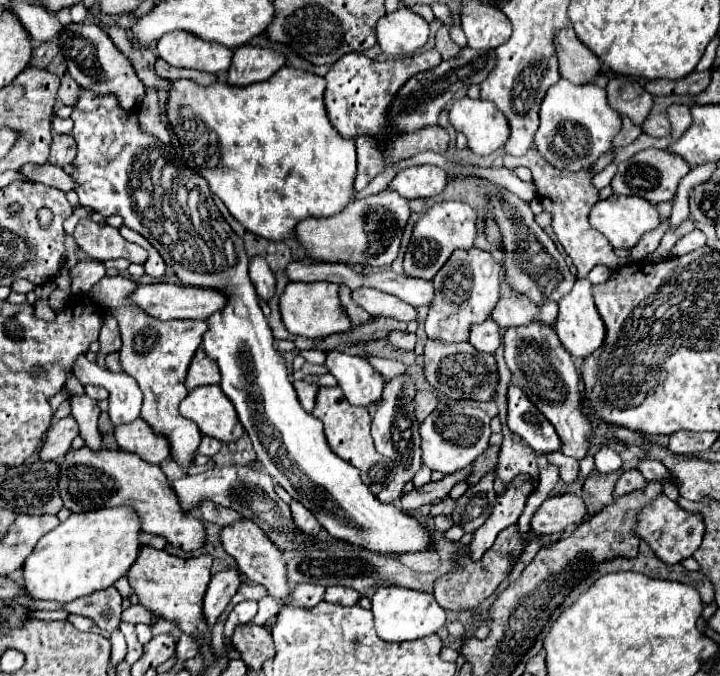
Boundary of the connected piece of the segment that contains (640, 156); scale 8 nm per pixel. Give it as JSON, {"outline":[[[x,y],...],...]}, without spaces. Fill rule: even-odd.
{"outline":[[[648,148],[642,150],[638,154],[634,154],[632,158],[628,158],[626,162],[622,162],[618,166],[618,172],[612,180],[612,190],[616,194],[638,194],[640,198],[658,204],[658,202],[668,202],[674,198],[678,182],[682,176],[686,176],[690,172],[690,164],[684,158],[678,158],[678,154],[670,154],[664,150],[656,150],[656,148]]]}

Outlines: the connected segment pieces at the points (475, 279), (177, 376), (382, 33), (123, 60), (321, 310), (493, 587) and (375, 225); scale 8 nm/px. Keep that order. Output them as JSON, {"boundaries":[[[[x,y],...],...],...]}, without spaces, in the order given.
{"boundaries":[[[[456,250],[444,268],[434,276],[434,302],[426,318],[426,336],[444,344],[468,340],[470,326],[490,318],[490,310],[498,304],[502,264],[486,250]]],[[[104,276],[92,290],[92,300],[102,306],[108,314],[116,314],[120,332],[122,332],[122,350],[120,364],[126,374],[130,374],[140,390],[144,392],[144,404],[140,418],[146,420],[158,434],[166,434],[172,446],[172,458],[186,466],[200,446],[202,434],[194,422],[180,416],[178,404],[186,398],[188,390],[184,386],[184,378],[188,374],[188,366],[194,358],[194,352],[202,344],[202,336],[208,330],[206,320],[168,320],[158,322],[148,314],[142,314],[134,302],[130,302],[130,294],[138,288],[138,284],[128,276]]],[[[404,6],[382,16],[376,26],[378,44],[382,52],[390,56],[414,54],[426,44],[428,34],[428,22]]],[[[70,24],[58,38],[60,52],[66,58],[68,70],[80,88],[90,90],[94,94],[114,94],[118,98],[118,106],[122,110],[140,110],[142,100],[146,96],[146,86],[134,74],[128,58],[114,46],[108,34],[96,24]]],[[[290,282],[280,298],[280,312],[284,326],[294,336],[326,338],[352,330],[350,316],[340,302],[340,288],[330,282]]],[[[514,524],[514,526],[504,528],[504,530],[498,534],[494,546],[482,556],[482,560],[475,562],[468,556],[462,554],[462,552],[458,552],[458,556],[456,556],[458,568],[452,570],[452,572],[448,572],[448,574],[444,574],[444,576],[440,576],[440,578],[434,582],[434,596],[436,596],[436,602],[438,602],[444,610],[474,610],[480,602],[484,602],[484,600],[486,600],[488,596],[492,596],[502,584],[508,582],[508,578],[510,578],[510,574],[512,574],[516,562],[520,560],[524,548],[526,548],[530,542],[538,540],[538,538],[540,538],[540,536],[534,534],[534,532],[528,532],[526,536],[522,536],[520,530],[518,530],[518,524]]],[[[386,188],[376,196],[354,200],[342,212],[328,218],[306,218],[296,226],[296,240],[300,242],[310,262],[328,264],[360,264],[368,270],[386,268],[394,262],[402,230],[408,222],[408,200]]]]}

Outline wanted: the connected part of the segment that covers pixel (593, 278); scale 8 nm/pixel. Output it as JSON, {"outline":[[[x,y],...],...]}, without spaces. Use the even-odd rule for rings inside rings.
{"outline":[[[594,266],[587,278],[593,285],[606,282],[610,278],[610,268],[606,268],[606,266]]]}

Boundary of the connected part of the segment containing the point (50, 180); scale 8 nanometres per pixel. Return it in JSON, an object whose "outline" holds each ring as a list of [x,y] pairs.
{"outline":[[[26,164],[26,166],[22,166],[20,172],[26,174],[32,182],[42,182],[42,184],[54,186],[54,188],[58,188],[62,192],[74,190],[74,178],[70,178],[70,174],[66,174],[58,166],[52,166],[52,164],[44,164],[44,166]]]}

